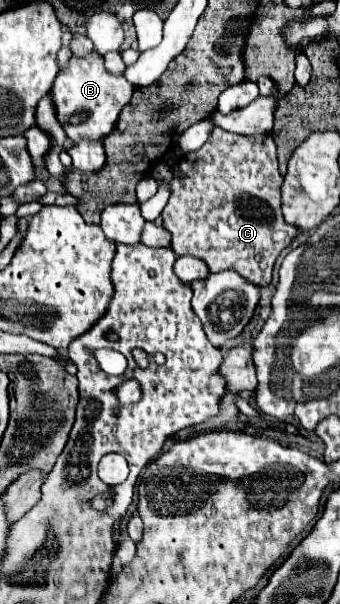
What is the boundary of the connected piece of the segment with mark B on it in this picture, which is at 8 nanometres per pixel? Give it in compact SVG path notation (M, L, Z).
M91 52L89 56L83 58L71 56L67 66L59 70L55 84L51 88L51 100L55 106L57 120L71 142L77 142L81 138L103 140L103 136L107 136L113 130L123 106L129 104L133 90L135 86L129 84L123 76L115 76L107 72L103 64L103 56Z

